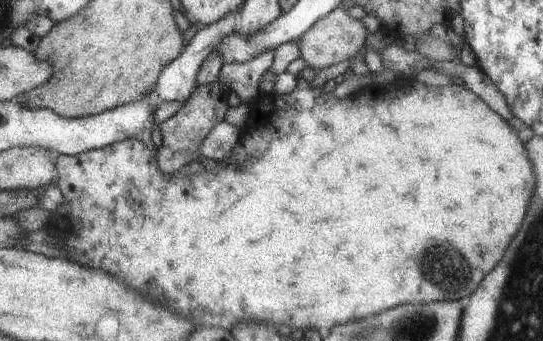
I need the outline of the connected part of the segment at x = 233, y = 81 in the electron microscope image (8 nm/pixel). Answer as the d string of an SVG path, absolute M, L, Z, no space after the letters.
M268 50L247 62L224 64L217 80L234 90L241 103L252 104L262 94L259 89L260 78L269 70L273 60L274 50Z

